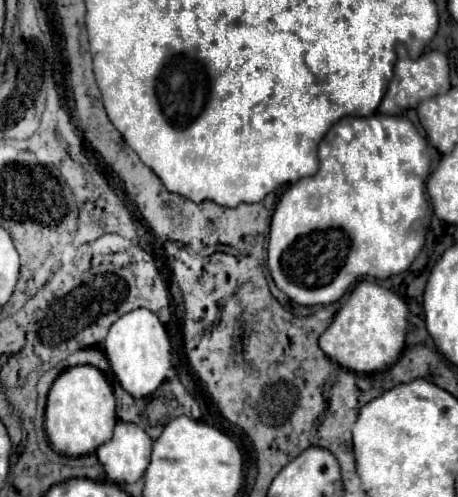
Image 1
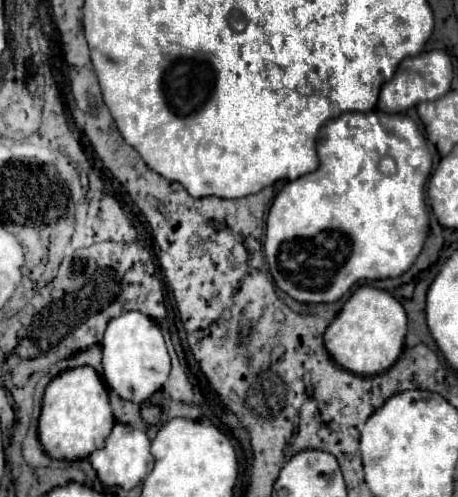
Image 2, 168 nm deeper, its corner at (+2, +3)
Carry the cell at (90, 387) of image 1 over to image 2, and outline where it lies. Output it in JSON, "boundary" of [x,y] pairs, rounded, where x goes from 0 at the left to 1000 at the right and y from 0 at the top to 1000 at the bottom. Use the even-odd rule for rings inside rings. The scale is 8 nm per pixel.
{"boundary":[[[166,738],[135,746],[105,771],[83,851],[83,879],[114,924],[188,924],[240,875],[249,851],[236,787],[214,751],[201,738]]]}

